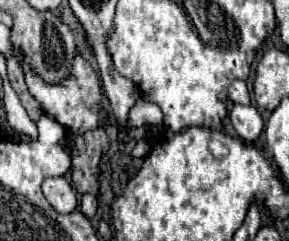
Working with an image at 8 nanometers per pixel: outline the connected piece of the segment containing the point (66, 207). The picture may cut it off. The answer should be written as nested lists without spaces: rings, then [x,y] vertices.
[[[50,177],[42,183],[42,193],[48,199],[48,203],[58,213],[72,213],[76,209],[76,191],[64,177]]]

